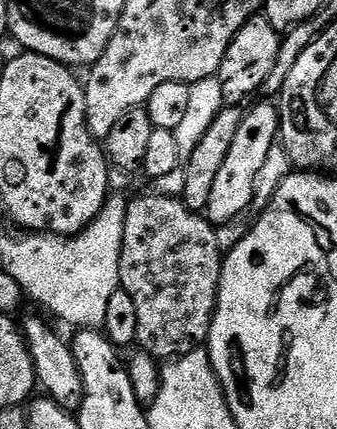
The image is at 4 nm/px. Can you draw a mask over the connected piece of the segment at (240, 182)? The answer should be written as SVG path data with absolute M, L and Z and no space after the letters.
M263 102L244 113L241 126L234 137L233 146L225 158L221 170L213 183L213 190L209 195L205 217L216 227L226 226L229 222L242 219L243 213L251 210L251 202L255 199L255 190L258 188L257 178L265 160L269 157L269 148L276 145L281 134L281 110L269 103Z

